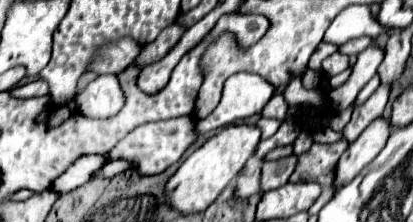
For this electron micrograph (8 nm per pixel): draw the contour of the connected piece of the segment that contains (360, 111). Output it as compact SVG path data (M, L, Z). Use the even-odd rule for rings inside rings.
M381 84L381 86L375 90L375 94L373 94L363 106L359 106L359 108L353 110L353 116L351 116L349 124L343 128L343 138L345 138L349 144L355 142L355 140L361 136L361 132L363 132L373 120L377 120L377 118L383 114L383 108L385 108L385 104L387 104L387 98L389 98L389 88Z

